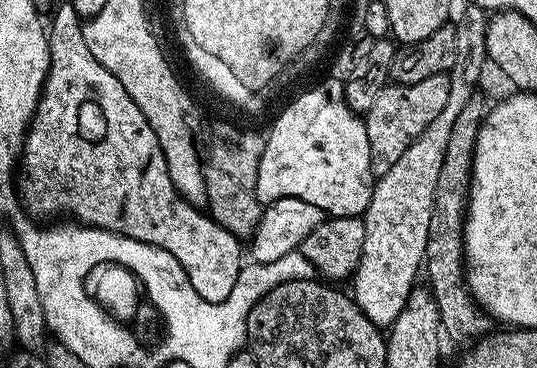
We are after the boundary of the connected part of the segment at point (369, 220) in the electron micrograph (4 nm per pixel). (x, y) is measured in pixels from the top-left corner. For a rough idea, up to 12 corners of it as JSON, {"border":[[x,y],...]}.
{"border":[[489,59],[374,183],[351,294],[389,328],[421,272],[445,139]]}

